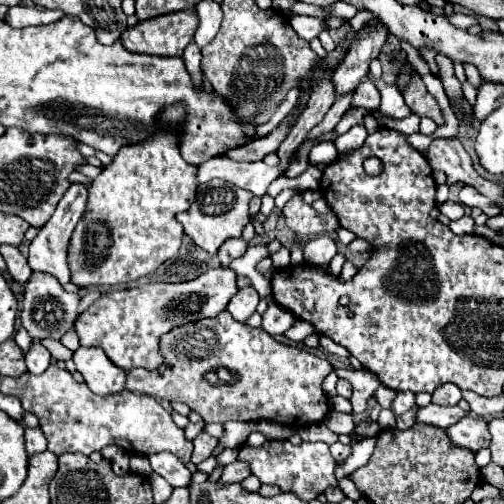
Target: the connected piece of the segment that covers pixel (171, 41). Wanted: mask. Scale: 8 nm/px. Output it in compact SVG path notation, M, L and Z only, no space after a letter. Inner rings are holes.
M195 9L159 15L125 29L123 45L133 53L181 57L183 49L193 41L197 25Z

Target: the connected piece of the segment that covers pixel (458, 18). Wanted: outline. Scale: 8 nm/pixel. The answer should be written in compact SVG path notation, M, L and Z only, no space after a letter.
M455 13L455 15L451 15L449 21L451 21L455 27L461 27L461 29L467 29L467 27L479 23L475 15L463 15L463 13Z

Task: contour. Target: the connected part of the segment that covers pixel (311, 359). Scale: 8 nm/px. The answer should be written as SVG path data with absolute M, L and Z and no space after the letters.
M229 311L219 313L213 319L201 319L181 325L161 337L161 351L165 365L155 371L133 369L127 371L127 389L159 397L163 401L181 401L189 409L197 411L205 423L225 421L275 421L289 427L305 427L319 423L329 413L329 399L325 397L321 383L333 371L327 359L321 359L297 345L285 345L275 341L263 329L253 329L231 317Z

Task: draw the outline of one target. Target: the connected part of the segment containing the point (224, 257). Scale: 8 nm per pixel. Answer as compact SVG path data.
M239 237L239 239L227 239L221 247L219 247L219 259L221 259L221 265L223 267L229 267L229 263L233 261L233 259L237 259L237 257L243 257L243 253L245 253L245 249L247 249L247 243Z

